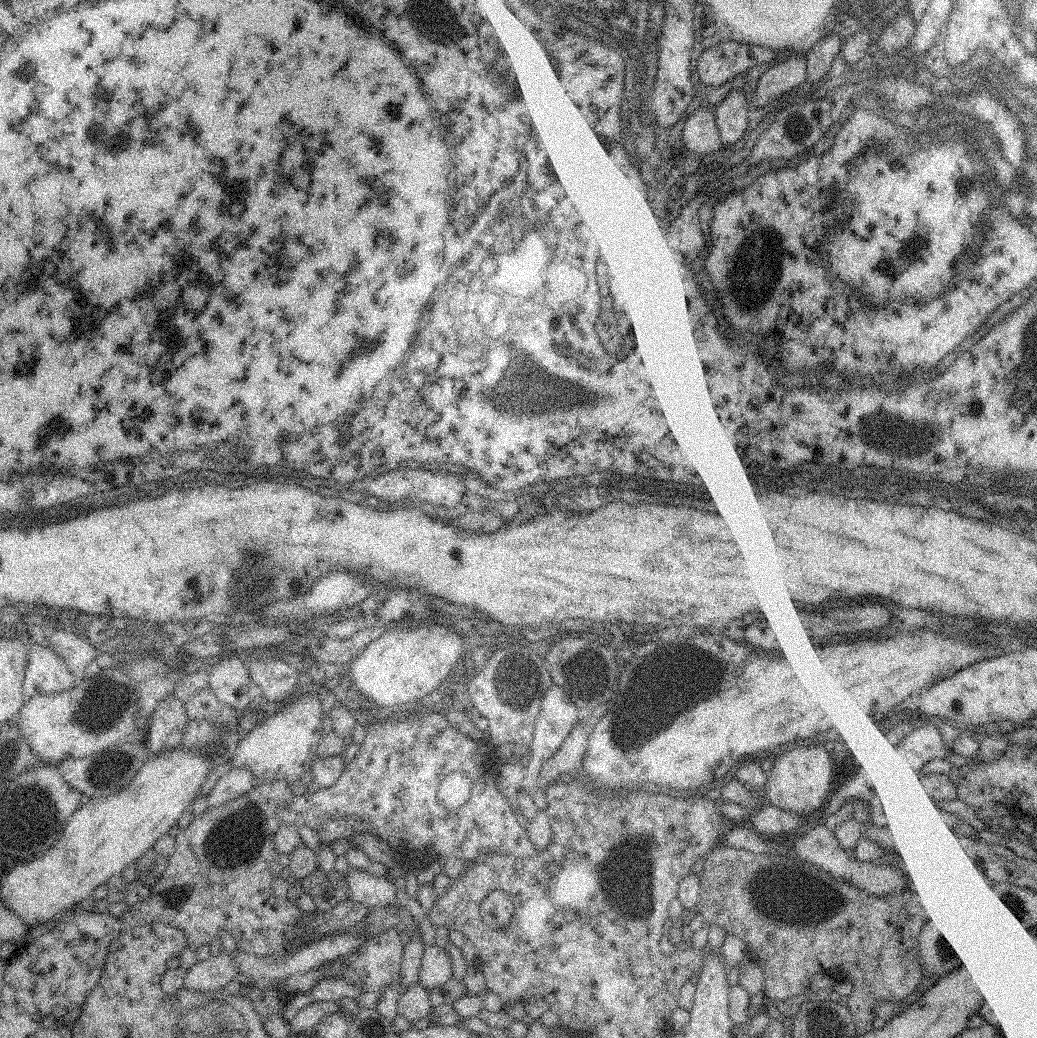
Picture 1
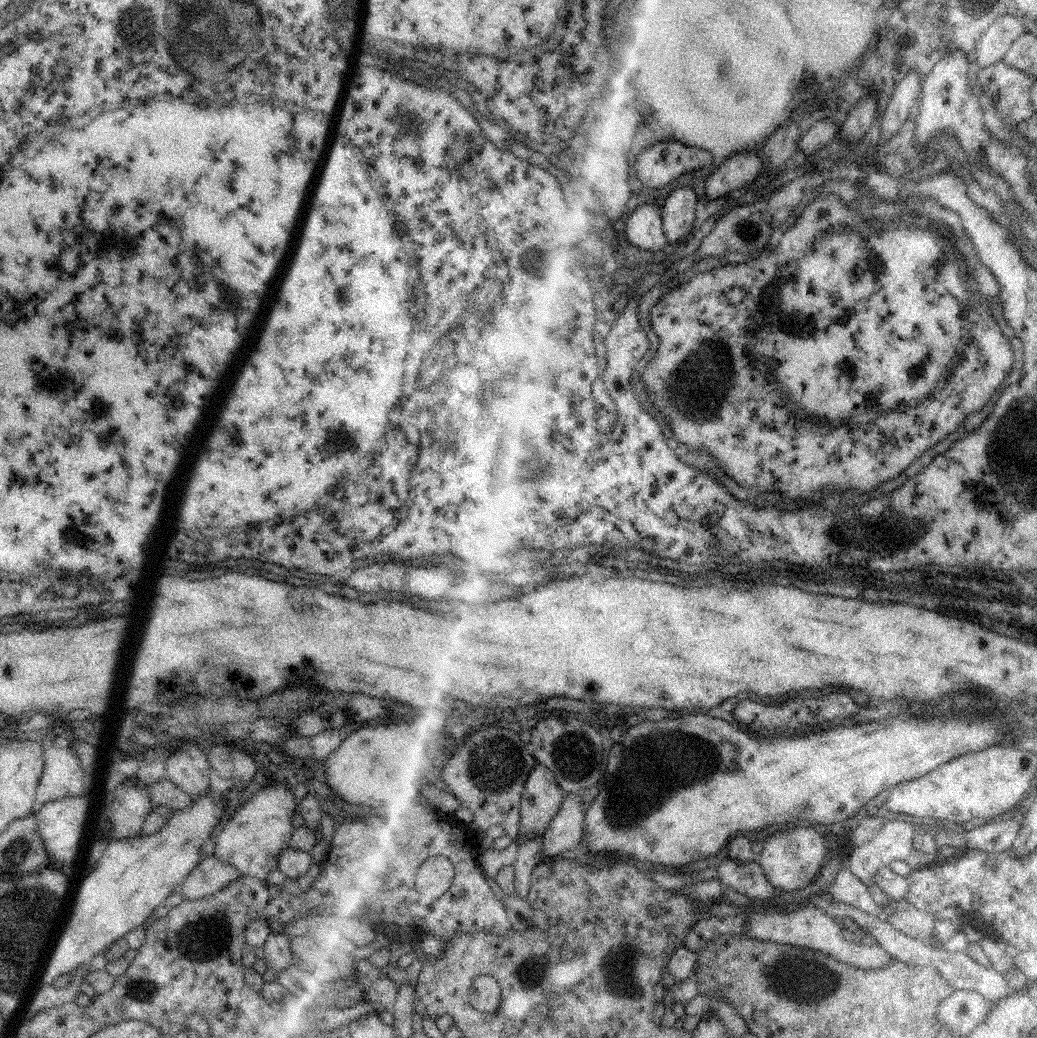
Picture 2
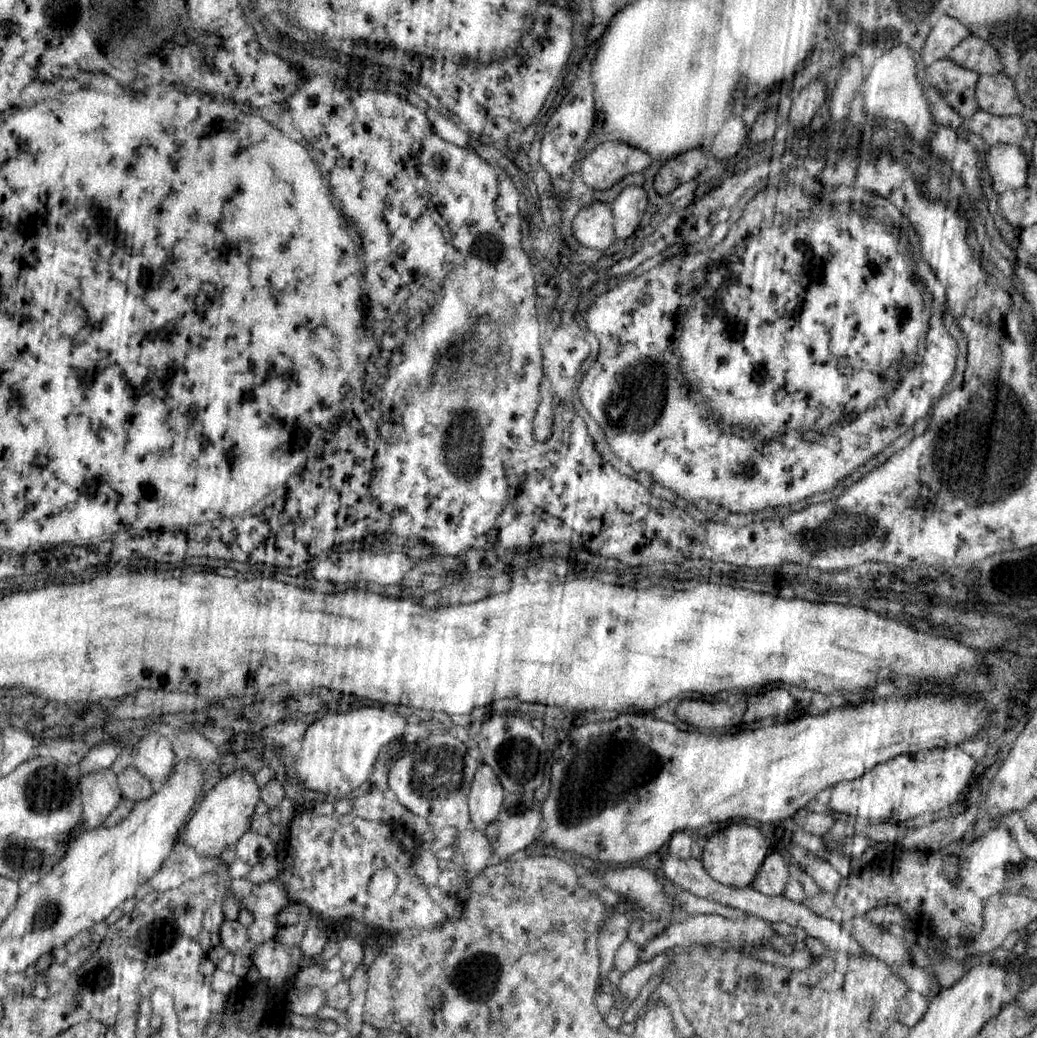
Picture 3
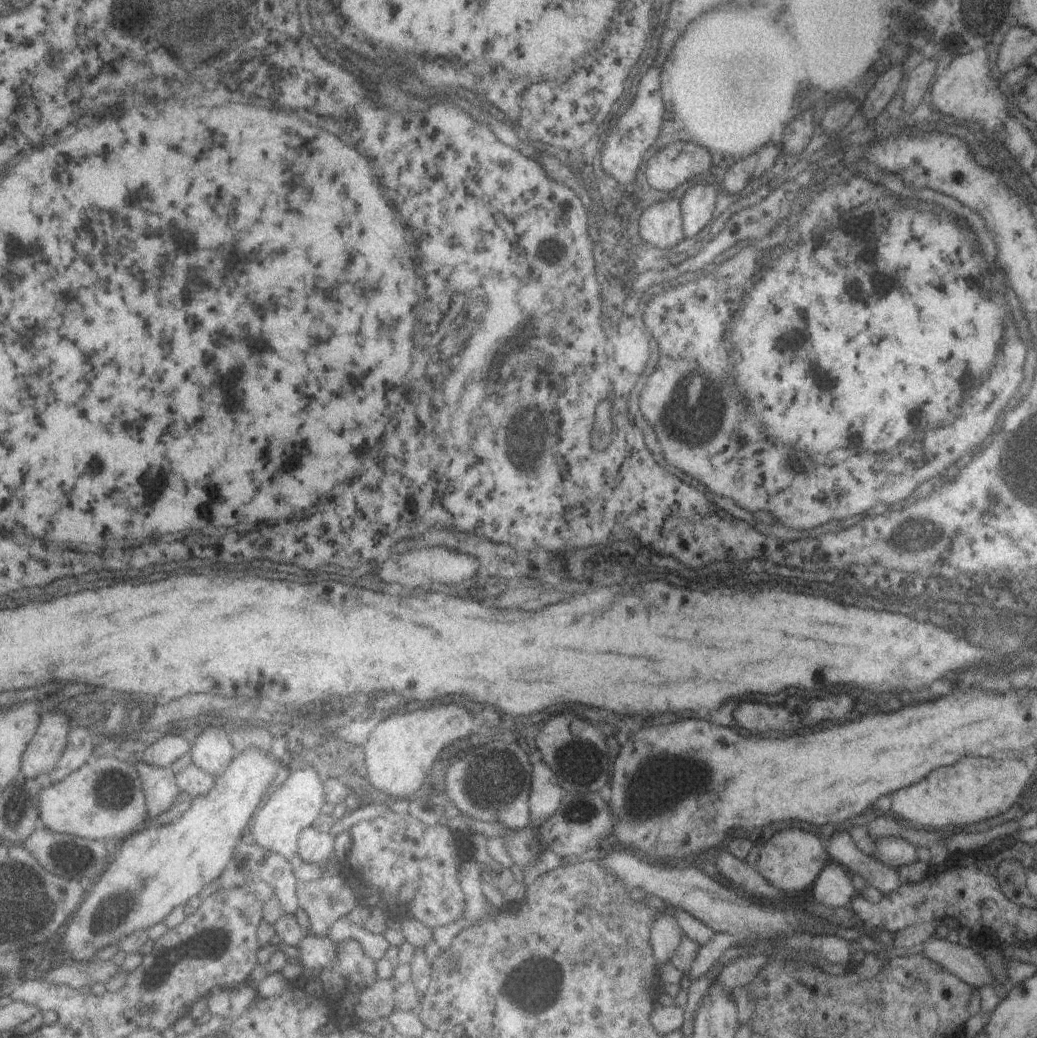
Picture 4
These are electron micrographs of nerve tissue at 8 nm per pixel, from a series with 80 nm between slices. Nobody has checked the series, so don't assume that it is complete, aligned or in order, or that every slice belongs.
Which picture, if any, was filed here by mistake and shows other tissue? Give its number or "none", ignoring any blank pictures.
none

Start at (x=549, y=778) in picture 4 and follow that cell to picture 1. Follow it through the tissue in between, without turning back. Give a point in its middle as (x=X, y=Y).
(x=558, y=714)

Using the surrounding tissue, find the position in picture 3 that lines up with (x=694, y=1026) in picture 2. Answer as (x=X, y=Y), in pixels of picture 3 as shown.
(x=637, y=1029)

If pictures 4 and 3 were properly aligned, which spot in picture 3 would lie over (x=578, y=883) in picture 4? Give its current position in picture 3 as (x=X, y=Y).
(x=520, y=877)

